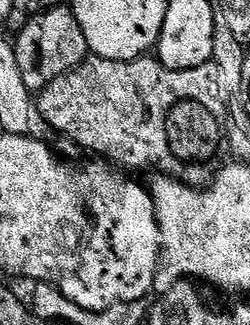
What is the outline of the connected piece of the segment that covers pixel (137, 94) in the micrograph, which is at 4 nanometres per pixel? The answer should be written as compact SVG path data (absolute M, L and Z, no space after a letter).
M88 57L39 92L39 111L53 132L61 131L61 136L73 139L83 150L85 147L120 167L133 167L136 171L148 171L153 167L156 173L203 189L218 174L215 166L208 166L215 161L220 146L225 146L230 118L224 95L220 92L220 71L221 64L215 61L194 69L175 71L162 65L156 57L129 62Z

